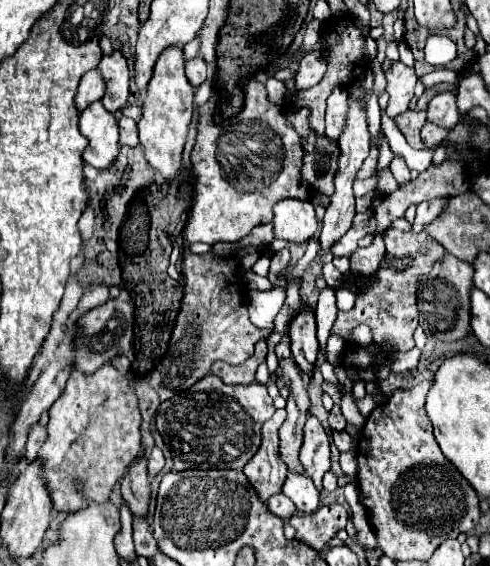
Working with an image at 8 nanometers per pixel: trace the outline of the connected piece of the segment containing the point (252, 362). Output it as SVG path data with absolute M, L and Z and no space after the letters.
M259 340L255 344L255 352L249 360L245 360L239 366L231 366L231 364L217 360L217 364L213 364L213 368L211 368L211 374L219 376L225 384L251 384L251 382L255 382L257 366L261 362L265 362L265 354L267 354L265 340Z

